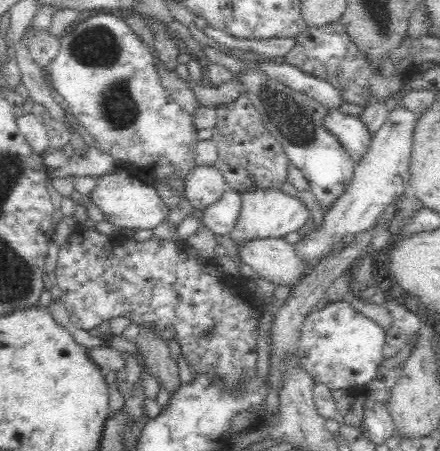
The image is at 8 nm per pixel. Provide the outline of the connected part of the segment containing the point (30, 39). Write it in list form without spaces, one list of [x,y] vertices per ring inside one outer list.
[[[30,24],[25,29],[23,39],[28,47],[32,61],[44,70],[45,78],[48,79],[46,66],[58,54],[61,37],[50,33],[50,27],[42,28]]]

